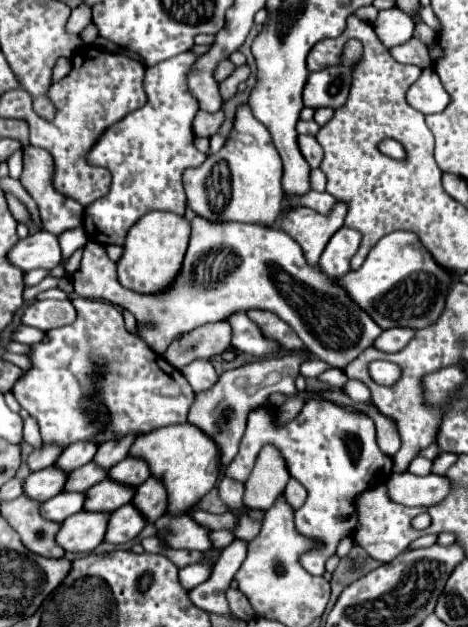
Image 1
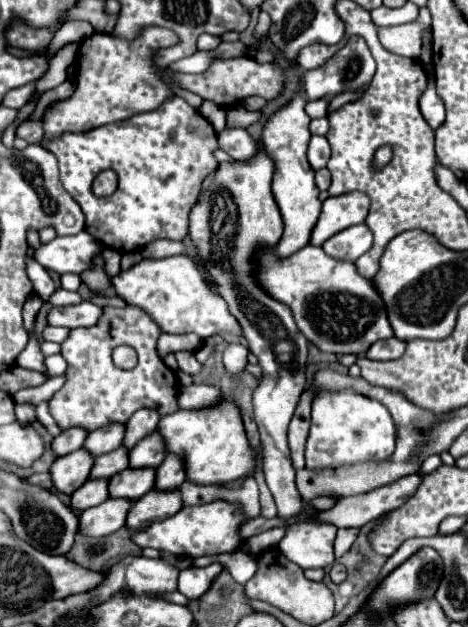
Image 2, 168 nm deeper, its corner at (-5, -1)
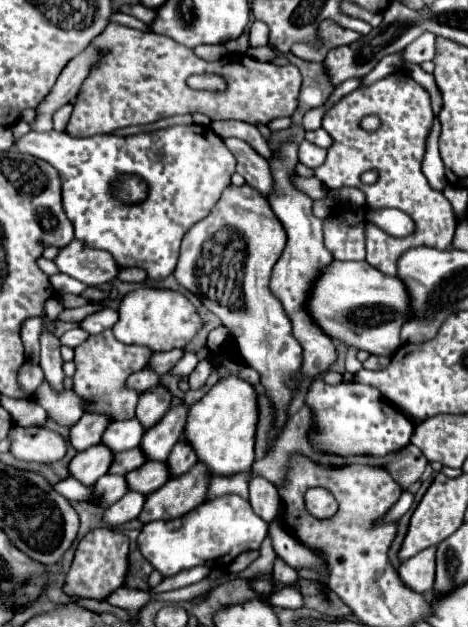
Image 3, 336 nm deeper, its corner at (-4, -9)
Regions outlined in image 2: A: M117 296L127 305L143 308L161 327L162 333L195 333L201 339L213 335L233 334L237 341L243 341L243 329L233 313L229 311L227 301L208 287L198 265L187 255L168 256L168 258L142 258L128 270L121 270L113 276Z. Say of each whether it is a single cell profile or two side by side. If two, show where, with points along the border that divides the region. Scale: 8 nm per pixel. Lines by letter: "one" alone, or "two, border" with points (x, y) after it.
A: one

